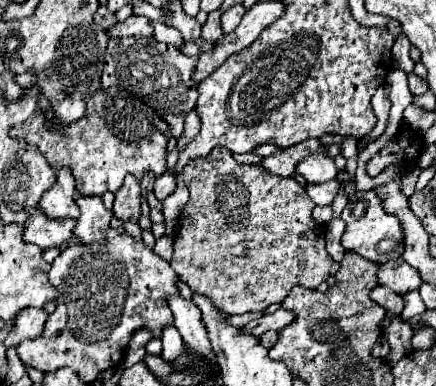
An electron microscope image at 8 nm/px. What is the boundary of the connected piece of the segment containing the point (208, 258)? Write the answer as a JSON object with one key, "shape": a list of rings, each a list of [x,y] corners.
{"shape":[[[215,147],[209,155],[191,161],[183,169],[183,181],[189,187],[191,197],[189,197],[185,209],[181,211],[179,235],[175,239],[175,251],[173,251],[173,259],[169,261],[169,265],[191,287],[191,291],[195,291],[199,295],[205,295],[205,297],[211,297],[213,305],[219,311],[229,313],[229,315],[239,315],[239,313],[249,313],[249,311],[265,311],[271,303],[283,301],[295,285],[301,285],[301,287],[307,287],[307,289],[317,289],[323,281],[329,279],[329,271],[331,271],[331,265],[335,261],[331,259],[331,255],[325,249],[325,229],[321,229],[321,225],[311,217],[311,211],[315,209],[315,203],[311,201],[311,197],[307,197],[305,187],[301,183],[297,183],[291,177],[275,177],[271,173],[263,173],[263,169],[259,169],[259,165],[239,165],[237,161],[233,161],[231,151],[223,149],[223,147]]]}

